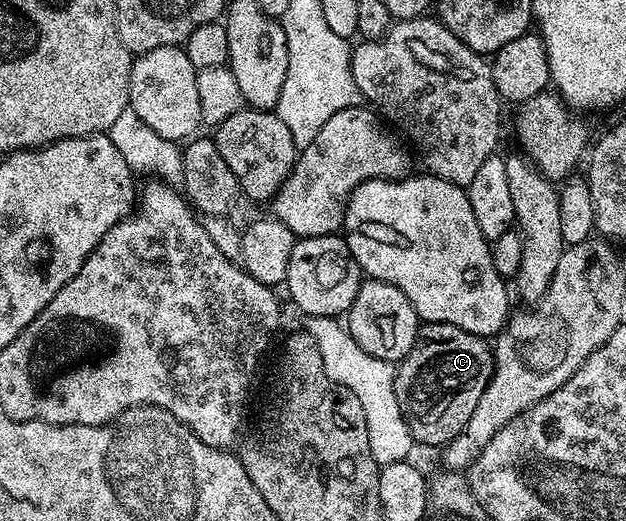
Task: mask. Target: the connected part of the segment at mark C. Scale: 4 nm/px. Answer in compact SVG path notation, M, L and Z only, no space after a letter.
M425 323L414 346L395 365L394 394L401 408L402 418L417 445L448 445L470 422L470 416L475 413L475 406L482 398L492 374L493 349L484 344L487 343L481 337L458 326Z

